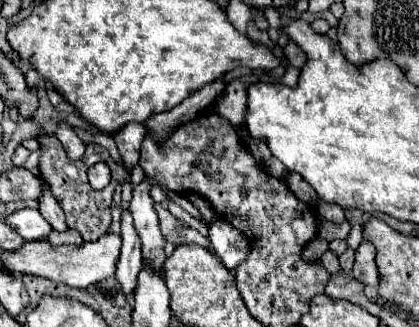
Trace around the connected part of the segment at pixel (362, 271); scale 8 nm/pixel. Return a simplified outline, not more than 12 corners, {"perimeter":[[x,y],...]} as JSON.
{"perimeter":[[366,240],[356,250],[352,274],[366,286],[380,286],[376,250]]}

